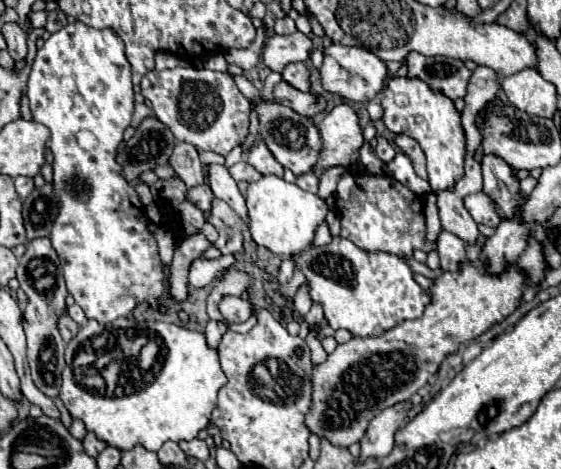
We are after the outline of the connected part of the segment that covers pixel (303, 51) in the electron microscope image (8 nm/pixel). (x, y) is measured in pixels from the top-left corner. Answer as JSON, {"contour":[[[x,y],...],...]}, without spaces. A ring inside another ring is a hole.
{"contour":[[[297,32],[289,36],[271,36],[265,40],[263,62],[273,72],[283,72],[291,62],[305,62],[311,54],[309,36]]]}

